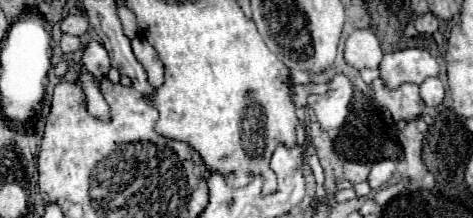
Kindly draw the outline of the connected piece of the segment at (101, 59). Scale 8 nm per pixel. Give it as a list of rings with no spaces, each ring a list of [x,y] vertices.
[[[95,41],[89,43],[89,47],[83,53],[83,71],[91,71],[95,75],[95,81],[99,81],[101,77],[107,75],[109,69],[111,69],[111,63],[103,45]]]

